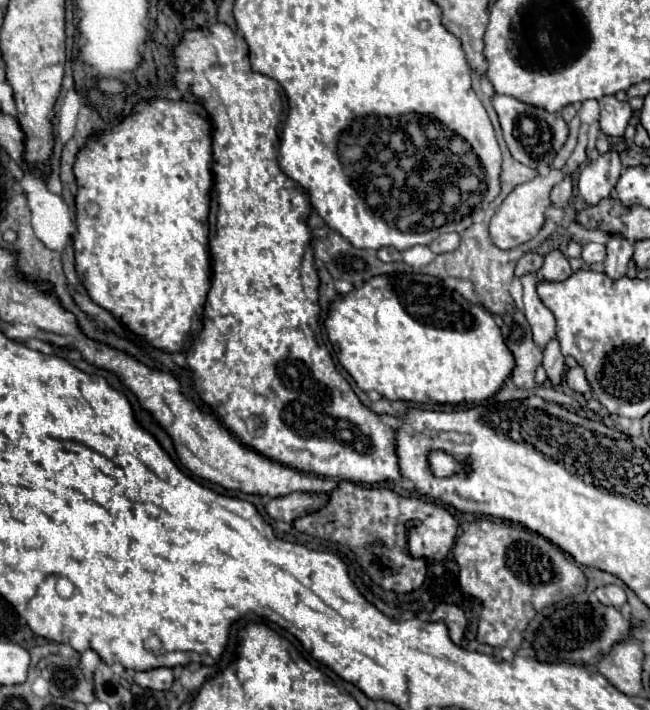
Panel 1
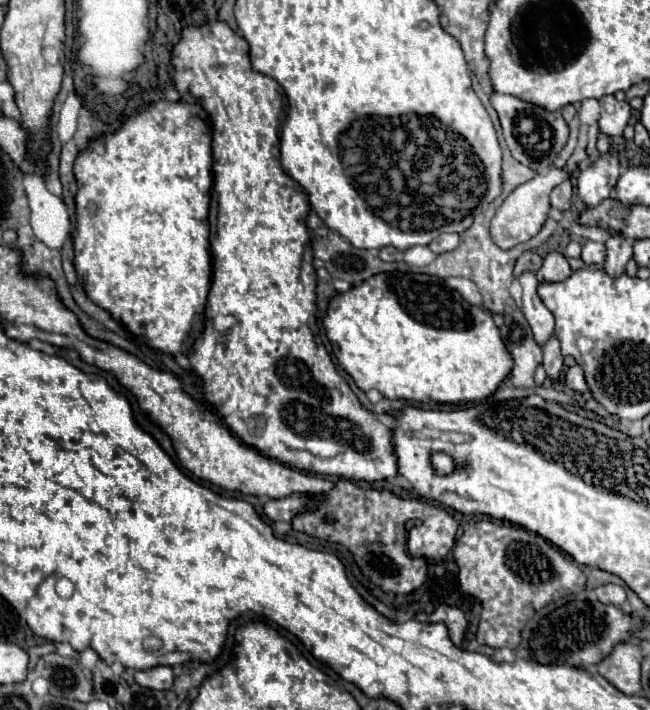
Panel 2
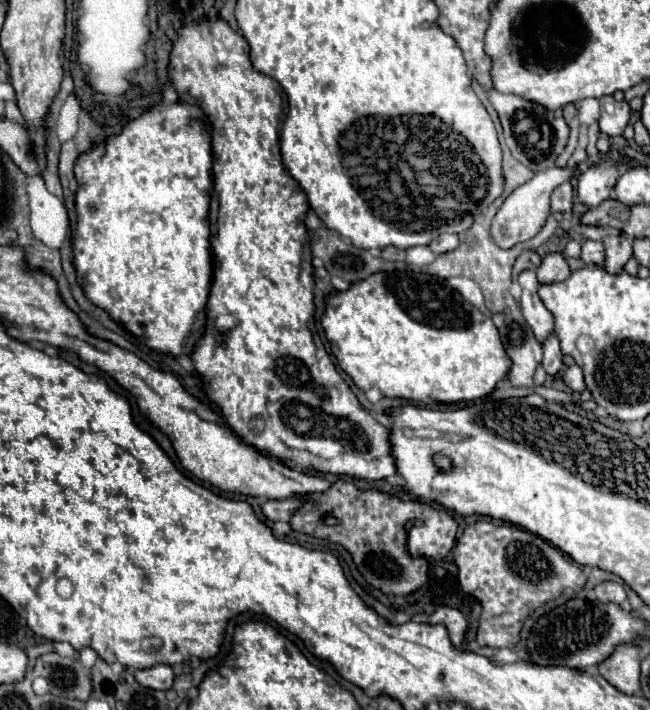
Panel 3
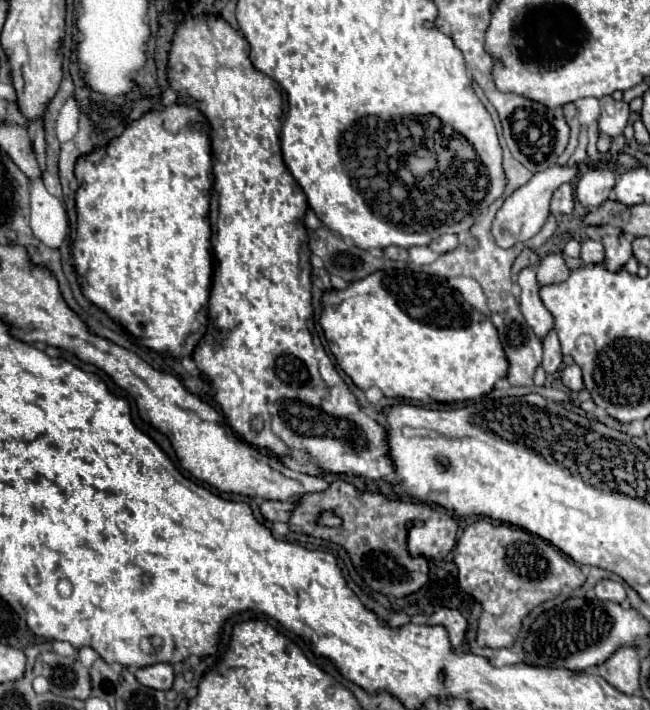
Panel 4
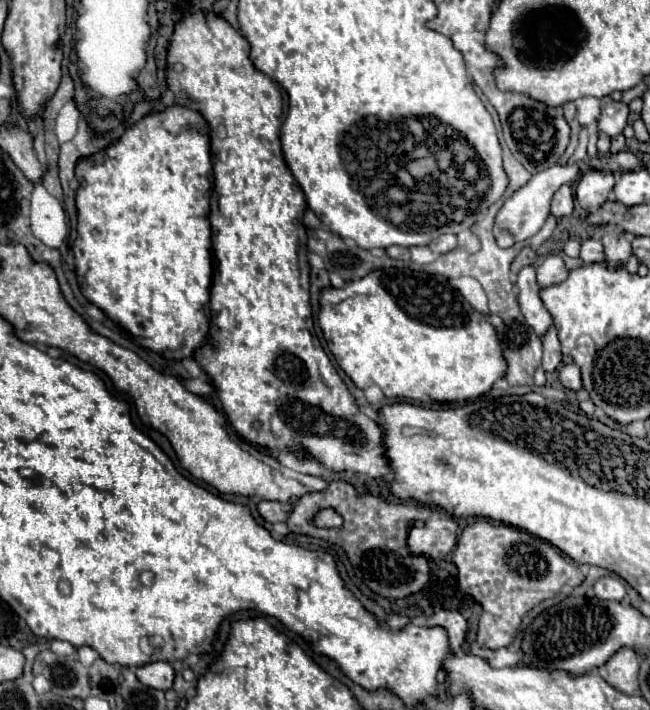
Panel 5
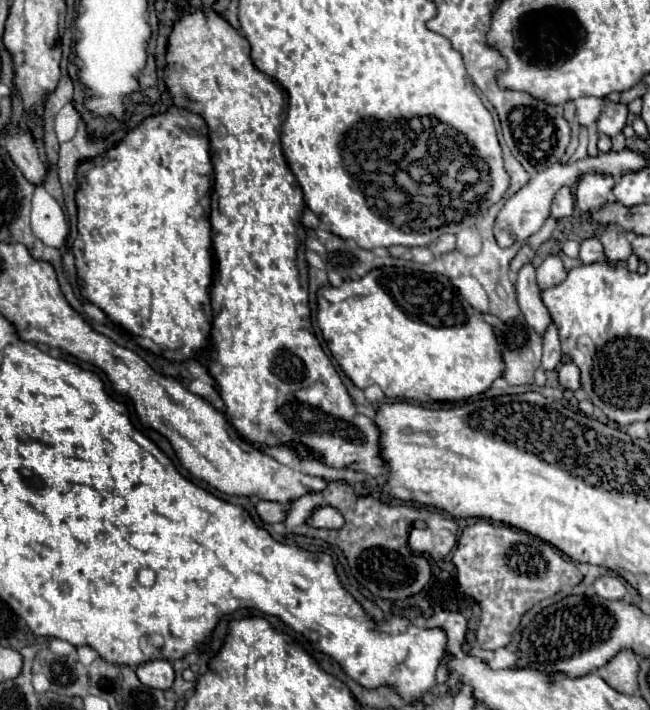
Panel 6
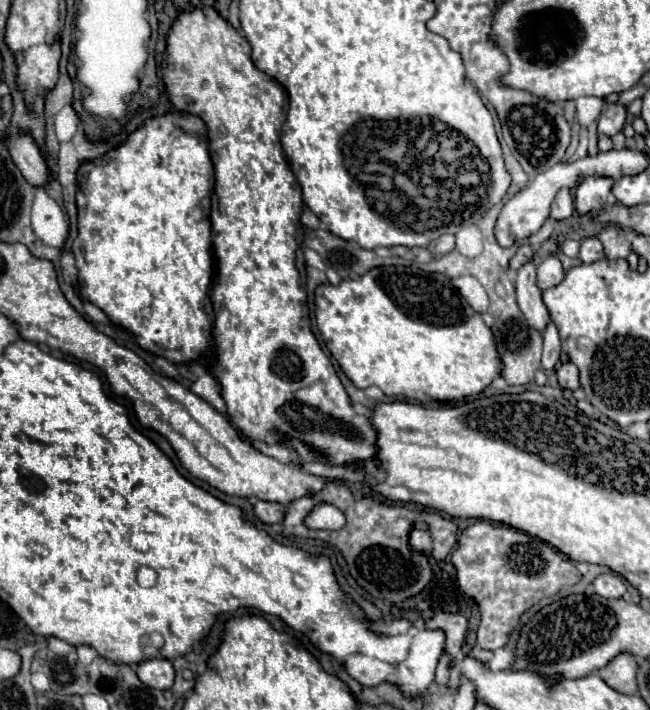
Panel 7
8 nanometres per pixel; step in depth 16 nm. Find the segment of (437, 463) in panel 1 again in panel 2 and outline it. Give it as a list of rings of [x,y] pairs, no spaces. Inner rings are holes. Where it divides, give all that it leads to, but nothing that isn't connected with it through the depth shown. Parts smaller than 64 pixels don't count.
[[[434,454],[432,456],[432,464],[434,464],[434,468],[436,468],[438,474],[450,474],[452,468],[454,468],[452,458],[446,456],[446,454]]]

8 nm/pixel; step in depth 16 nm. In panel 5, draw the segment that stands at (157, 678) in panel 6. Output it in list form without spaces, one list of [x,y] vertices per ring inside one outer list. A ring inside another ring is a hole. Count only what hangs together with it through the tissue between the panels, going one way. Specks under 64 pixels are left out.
[[[150,662],[140,668],[136,668],[136,676],[144,686],[156,688],[156,690],[168,690],[174,682],[174,670],[170,662]]]

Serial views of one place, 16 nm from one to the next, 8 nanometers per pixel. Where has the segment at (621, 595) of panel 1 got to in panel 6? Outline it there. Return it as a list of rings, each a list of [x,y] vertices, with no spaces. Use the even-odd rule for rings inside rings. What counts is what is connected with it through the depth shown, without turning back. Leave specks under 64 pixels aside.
[[[604,574],[604,576],[596,578],[594,592],[602,598],[608,598],[608,600],[620,600],[626,596],[626,586],[622,584],[622,580],[618,576]]]

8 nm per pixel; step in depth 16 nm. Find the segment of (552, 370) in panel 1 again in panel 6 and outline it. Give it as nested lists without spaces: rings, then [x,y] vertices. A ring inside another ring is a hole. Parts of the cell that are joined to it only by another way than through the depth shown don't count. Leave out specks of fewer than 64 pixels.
[[[550,324],[544,332],[544,354],[542,354],[542,368],[554,370],[560,362],[560,338],[554,324]]]

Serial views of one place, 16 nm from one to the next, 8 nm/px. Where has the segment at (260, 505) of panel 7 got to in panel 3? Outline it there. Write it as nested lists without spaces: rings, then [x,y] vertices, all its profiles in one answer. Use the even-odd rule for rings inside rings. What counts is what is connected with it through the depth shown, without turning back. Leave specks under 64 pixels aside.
[[[300,498],[290,500],[268,500],[262,504],[262,514],[272,522],[288,522],[292,512],[300,506]]]

